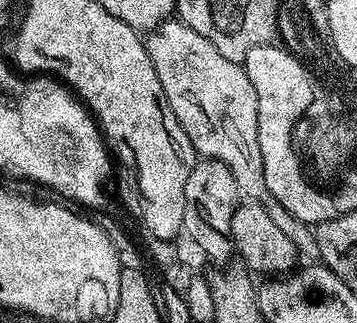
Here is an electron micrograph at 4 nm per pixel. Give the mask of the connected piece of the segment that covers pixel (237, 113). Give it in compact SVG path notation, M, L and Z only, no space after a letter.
M179 18L167 19L162 25L147 32L146 46L148 56L162 81L166 101L178 117L178 125L190 137L190 145L197 156L217 159L234 173L238 189L245 200L262 205L270 218L282 228L282 233L294 241L297 256L308 261L319 260L316 232L298 217L286 213L282 205L266 186L262 173L262 149L258 149L258 97L254 97L254 85L241 64L222 57L202 33L194 33L190 25L180 22Z

